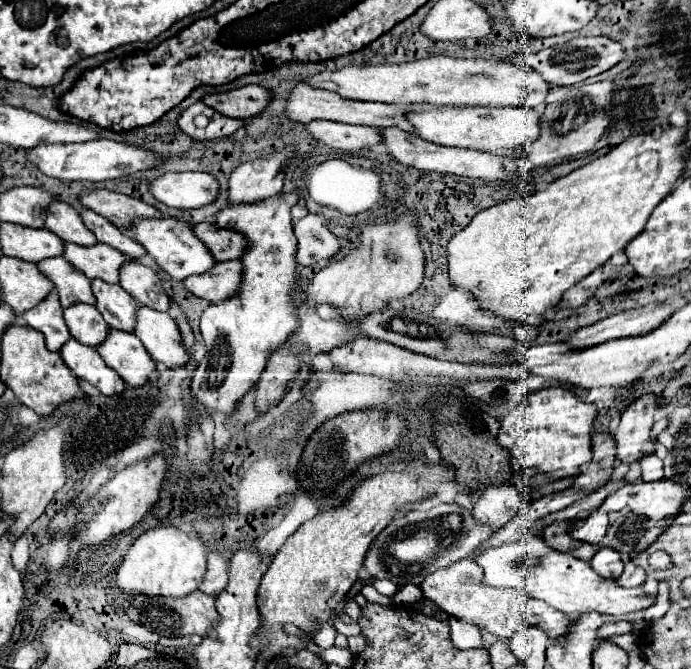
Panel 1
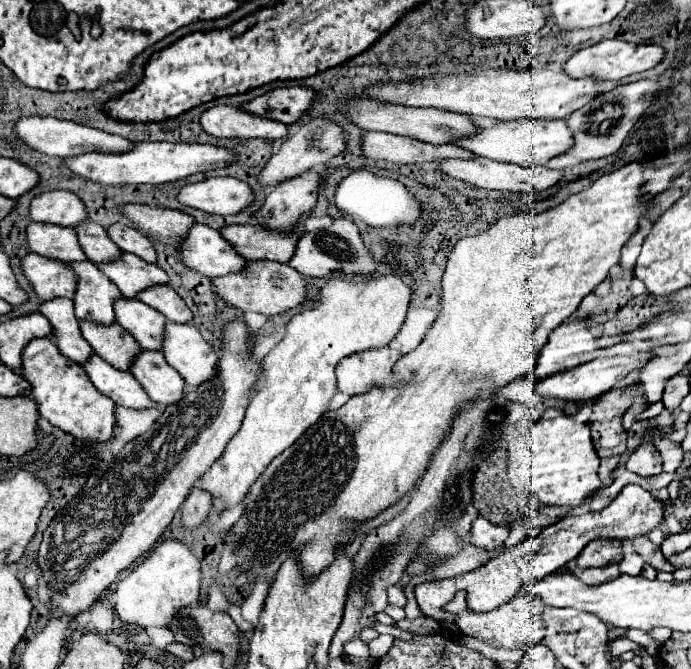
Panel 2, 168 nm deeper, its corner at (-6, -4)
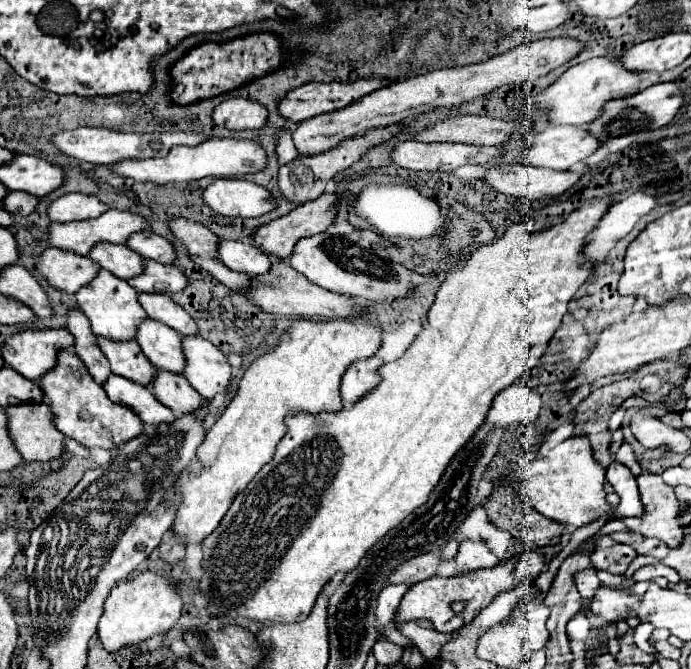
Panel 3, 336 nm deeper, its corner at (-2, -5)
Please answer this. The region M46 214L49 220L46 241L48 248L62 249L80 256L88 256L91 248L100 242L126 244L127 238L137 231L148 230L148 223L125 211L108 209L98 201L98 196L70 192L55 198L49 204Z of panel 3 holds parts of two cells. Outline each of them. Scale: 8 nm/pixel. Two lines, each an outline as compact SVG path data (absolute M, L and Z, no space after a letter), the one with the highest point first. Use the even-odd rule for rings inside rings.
M70 192L55 198L49 204L46 214L49 222L70 223L99 217L105 211L108 211L108 207L98 201L98 196Z
M108 209L99 217L82 221L70 221L70 223L49 222L46 231L48 248L62 249L80 256L88 256L91 248L100 242L126 244L127 238L137 231L148 230L148 223L139 217L125 211Z

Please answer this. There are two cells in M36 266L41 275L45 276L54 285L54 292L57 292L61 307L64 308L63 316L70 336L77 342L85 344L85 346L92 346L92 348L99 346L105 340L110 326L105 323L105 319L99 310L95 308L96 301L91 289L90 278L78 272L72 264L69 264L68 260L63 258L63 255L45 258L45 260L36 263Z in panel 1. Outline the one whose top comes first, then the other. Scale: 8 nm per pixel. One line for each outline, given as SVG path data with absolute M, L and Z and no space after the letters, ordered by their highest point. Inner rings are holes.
M61 256L45 258L36 263L41 275L54 285L61 307L68 308L75 303L95 305L95 296L91 289L91 280L85 274L78 272L68 260Z
M75 303L63 309L65 325L77 342L96 348L109 332L110 326L95 305Z

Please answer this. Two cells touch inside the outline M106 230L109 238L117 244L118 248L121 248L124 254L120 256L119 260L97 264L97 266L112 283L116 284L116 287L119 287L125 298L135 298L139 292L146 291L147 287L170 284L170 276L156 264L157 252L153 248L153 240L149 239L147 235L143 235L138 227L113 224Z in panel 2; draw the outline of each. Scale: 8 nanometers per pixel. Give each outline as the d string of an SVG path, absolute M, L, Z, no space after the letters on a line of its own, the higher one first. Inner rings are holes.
M113 224L113 226L106 229L109 238L121 248L122 252L136 254L145 262L156 263L157 252L153 248L153 240L149 239L147 235L138 230L138 227L122 224Z
M128 252L122 254L119 260L97 266L127 299L135 298L147 287L170 284L170 276L159 265L145 262L136 254Z

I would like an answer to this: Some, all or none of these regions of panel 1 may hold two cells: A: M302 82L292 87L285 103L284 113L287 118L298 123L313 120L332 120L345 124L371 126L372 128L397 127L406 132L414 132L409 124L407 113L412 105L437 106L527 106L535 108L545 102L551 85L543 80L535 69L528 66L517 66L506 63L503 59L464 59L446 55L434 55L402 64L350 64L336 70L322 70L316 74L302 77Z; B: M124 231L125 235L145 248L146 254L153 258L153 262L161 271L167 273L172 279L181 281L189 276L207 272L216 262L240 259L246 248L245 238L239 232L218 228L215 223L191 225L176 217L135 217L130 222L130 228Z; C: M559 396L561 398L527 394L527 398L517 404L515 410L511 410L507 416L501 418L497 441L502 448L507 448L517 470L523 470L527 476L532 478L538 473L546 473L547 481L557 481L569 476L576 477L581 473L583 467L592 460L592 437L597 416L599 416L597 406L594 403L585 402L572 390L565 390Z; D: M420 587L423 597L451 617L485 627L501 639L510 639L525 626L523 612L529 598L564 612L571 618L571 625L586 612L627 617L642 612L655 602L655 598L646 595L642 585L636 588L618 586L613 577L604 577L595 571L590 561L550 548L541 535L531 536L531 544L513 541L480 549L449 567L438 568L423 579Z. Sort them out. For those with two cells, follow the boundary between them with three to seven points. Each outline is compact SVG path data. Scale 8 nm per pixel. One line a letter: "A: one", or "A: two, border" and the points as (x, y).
A: two, border (301, 82), (313, 87), (334, 91), (349, 99), (381, 101), (406, 104), (408, 106)
B: two, border (192, 225), (192, 233), (216, 261)
C: one
D: two, border (471, 556), (481, 569), (481, 580), (484, 583), (516, 588), (522, 591), (527, 599)

